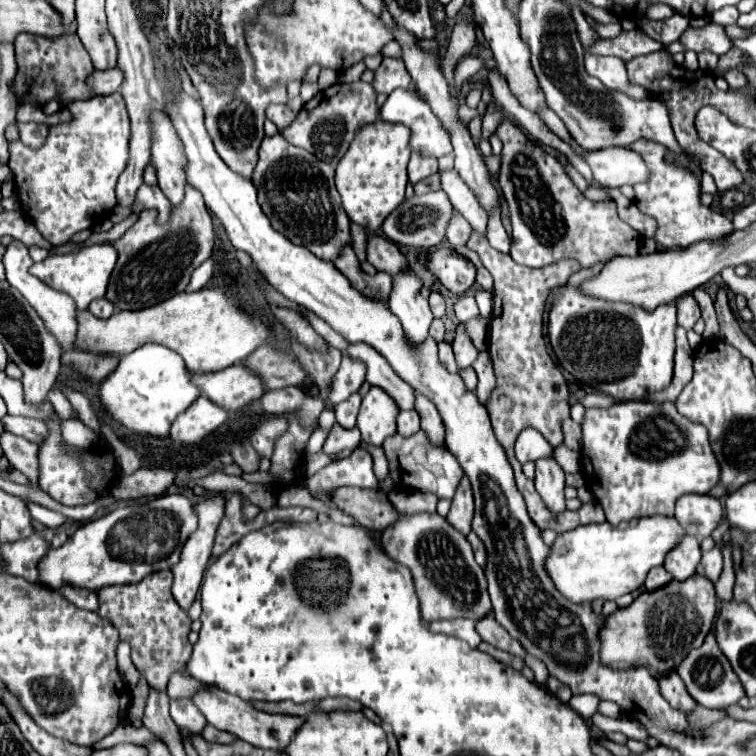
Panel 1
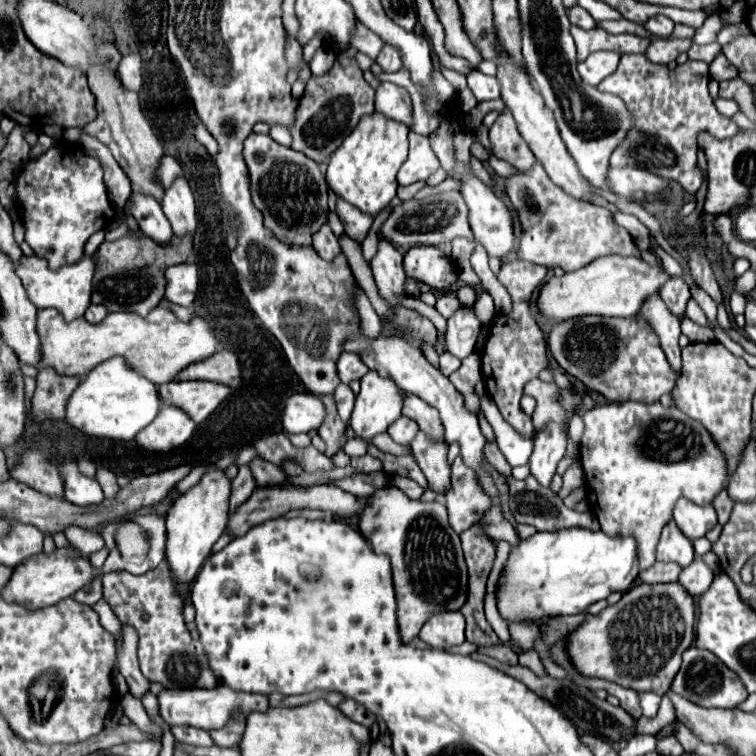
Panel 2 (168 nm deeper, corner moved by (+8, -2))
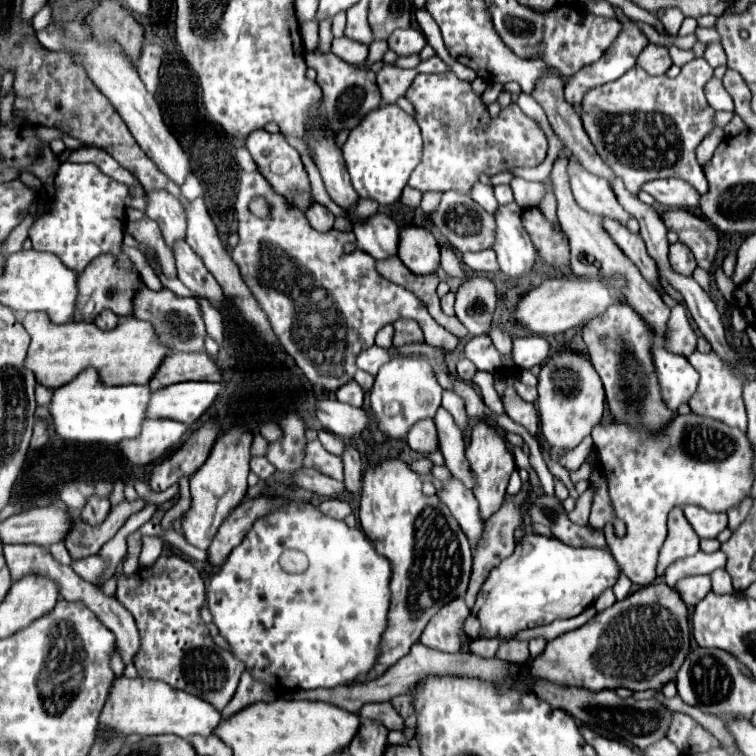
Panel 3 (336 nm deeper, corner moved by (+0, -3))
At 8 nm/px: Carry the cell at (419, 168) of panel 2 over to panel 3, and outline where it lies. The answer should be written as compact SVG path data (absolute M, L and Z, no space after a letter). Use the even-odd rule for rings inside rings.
M454 72L416 74L416 80L404 94L414 106L414 118L422 130L424 156L412 172L408 186L420 192L472 192L480 174L494 176L514 168L532 168L546 158L548 142L540 126L528 118L518 104L500 110L498 118L488 114L488 108L470 82L460 80Z

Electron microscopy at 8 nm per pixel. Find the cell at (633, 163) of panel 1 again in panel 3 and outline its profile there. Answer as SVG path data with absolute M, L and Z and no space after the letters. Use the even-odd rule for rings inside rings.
M678 178L652 180L644 184L642 190L652 194L660 204L670 208L696 208L700 200L700 194L688 182Z

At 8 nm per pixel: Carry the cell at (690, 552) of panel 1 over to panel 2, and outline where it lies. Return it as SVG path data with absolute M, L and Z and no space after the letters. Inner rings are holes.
M668 521L662 529L662 537L656 549L656 559L664 563L678 563L680 567L686 567L694 559L694 547L692 541L684 537L684 533L676 527L674 521Z

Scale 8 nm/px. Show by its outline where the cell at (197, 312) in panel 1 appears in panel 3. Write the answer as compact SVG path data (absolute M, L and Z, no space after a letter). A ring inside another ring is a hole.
M28 312L24 314L22 324L32 338L24 366L34 372L38 384L48 388L68 384L72 376L78 376L78 372L82 372L88 366L96 368L104 384L112 386L148 384L160 360L170 352L168 348L156 344L156 334L152 332L152 324L136 318L126 318L110 332L96 328L96 324L84 324L84 322L52 324L48 322L46 312Z

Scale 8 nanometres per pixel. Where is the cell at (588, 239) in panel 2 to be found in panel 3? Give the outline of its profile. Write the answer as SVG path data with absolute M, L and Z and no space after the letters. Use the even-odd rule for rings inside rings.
M604 218L604 228L608 230L608 234L612 236L612 240L620 246L620 250L638 266L638 270L642 272L642 276L654 284L658 288L658 292L662 294L664 288L658 280L658 270L656 270L656 264L654 260L648 256L646 248L644 248L644 242L640 240L638 234L632 234L626 226L622 224L616 224L616 220L608 220Z

